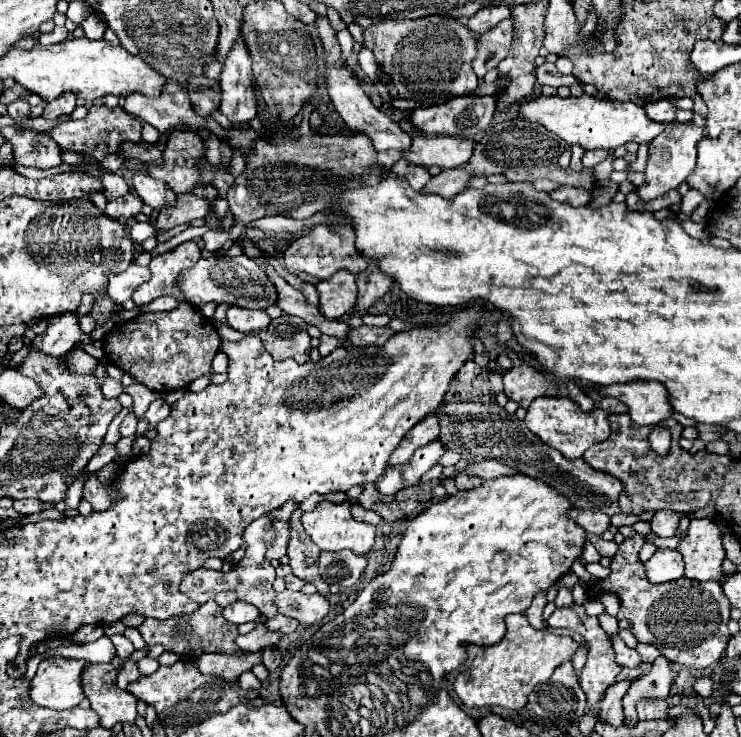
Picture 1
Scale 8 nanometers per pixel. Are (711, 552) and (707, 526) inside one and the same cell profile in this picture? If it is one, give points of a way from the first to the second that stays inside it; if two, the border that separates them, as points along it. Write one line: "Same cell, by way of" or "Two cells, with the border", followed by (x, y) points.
Same cell, by way of (708, 539)

